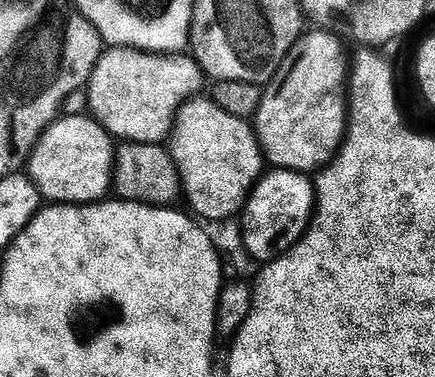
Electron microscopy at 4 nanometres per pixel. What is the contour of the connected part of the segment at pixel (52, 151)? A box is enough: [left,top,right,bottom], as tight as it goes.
[26,115,114,205]

